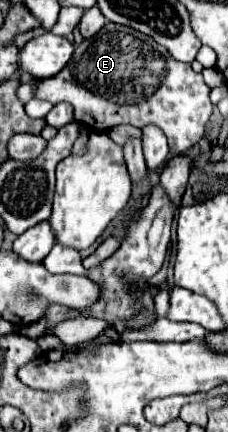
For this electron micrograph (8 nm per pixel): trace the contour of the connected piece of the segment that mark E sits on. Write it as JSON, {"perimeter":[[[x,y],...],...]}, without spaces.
{"perimeter":[[[106,22],[106,26],[92,38],[78,44],[70,62],[54,78],[36,80],[26,72],[18,76],[20,84],[34,86],[34,98],[52,104],[70,102],[74,106],[76,122],[106,132],[118,124],[148,126],[156,124],[168,138],[172,154],[186,154],[206,130],[212,114],[210,88],[204,84],[202,74],[196,74],[190,64],[170,58],[164,46],[158,46],[146,34]]]}

